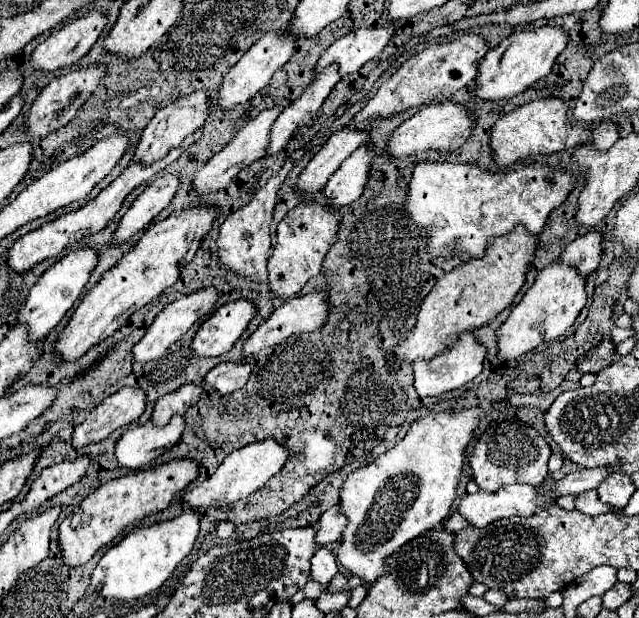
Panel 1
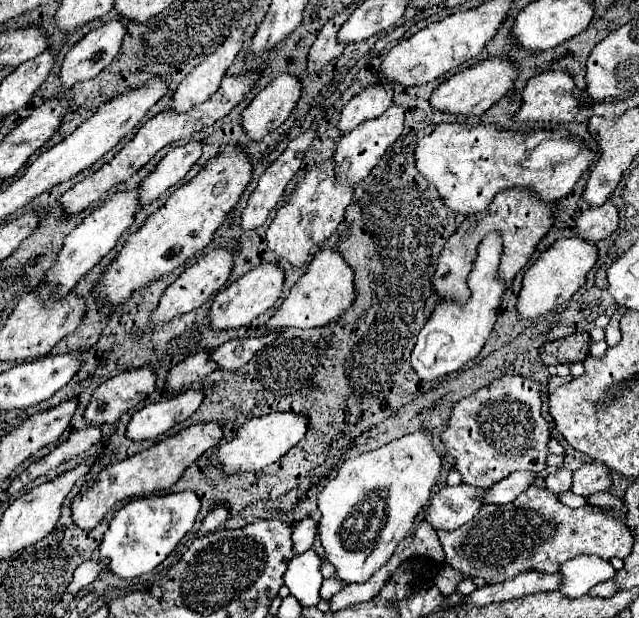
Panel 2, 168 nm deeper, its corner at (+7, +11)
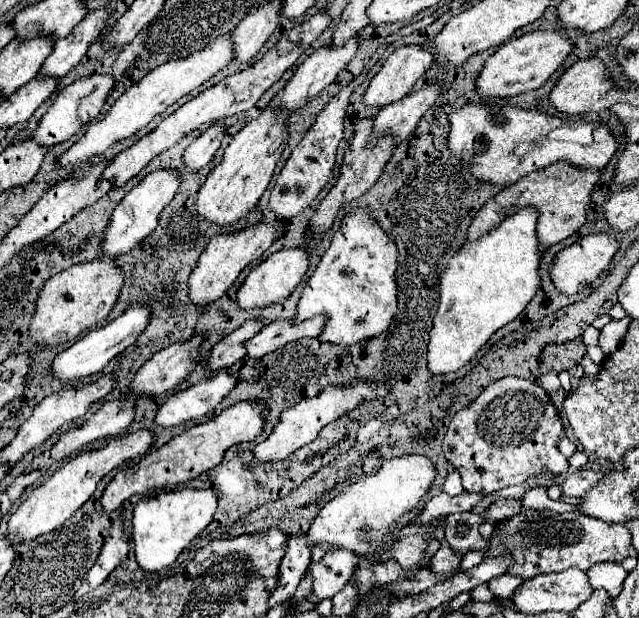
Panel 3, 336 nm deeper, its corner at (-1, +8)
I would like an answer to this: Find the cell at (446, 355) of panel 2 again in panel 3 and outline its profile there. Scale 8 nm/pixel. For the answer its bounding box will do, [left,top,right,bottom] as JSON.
[428,207,542,375]

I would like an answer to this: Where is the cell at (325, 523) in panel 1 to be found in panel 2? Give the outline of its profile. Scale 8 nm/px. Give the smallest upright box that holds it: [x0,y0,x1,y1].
[292,516,318,554]

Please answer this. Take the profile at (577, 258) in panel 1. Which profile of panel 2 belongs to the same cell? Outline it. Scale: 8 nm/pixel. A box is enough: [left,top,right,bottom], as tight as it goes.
[576,200,618,244]

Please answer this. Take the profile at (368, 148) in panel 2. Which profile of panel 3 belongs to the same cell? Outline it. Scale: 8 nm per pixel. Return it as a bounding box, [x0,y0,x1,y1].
[374,83,444,143]

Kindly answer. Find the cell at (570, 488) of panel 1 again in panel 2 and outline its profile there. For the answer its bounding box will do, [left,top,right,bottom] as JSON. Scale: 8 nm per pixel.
[486,472,538,504]

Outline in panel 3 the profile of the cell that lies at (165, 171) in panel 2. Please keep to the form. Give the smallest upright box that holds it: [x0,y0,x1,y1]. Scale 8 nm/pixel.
[184,121,226,171]

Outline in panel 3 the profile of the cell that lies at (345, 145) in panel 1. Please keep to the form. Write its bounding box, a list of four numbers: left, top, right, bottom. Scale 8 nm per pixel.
[364,45,432,107]

